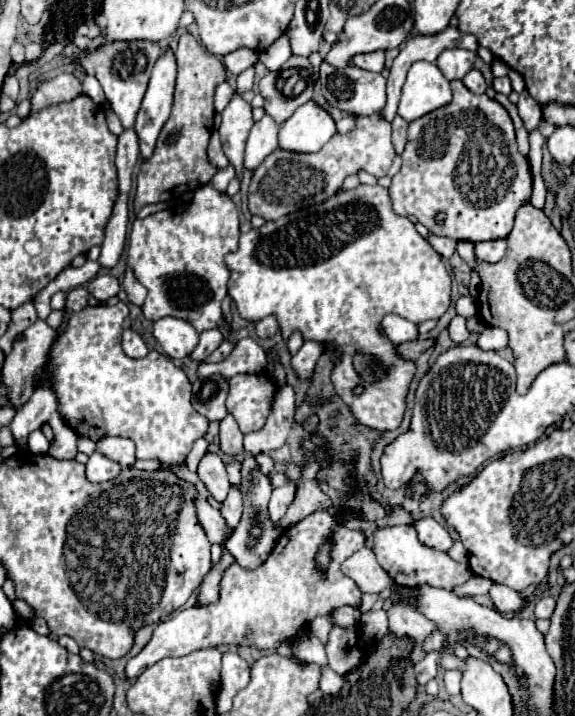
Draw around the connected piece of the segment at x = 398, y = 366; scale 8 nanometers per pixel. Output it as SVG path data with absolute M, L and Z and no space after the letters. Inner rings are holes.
M358 185L352 191L338 191L326 203L300 209L278 221L266 221L260 231L250 229L240 235L238 251L226 255L226 267L230 271L228 295L244 319L260 321L262 317L276 315L284 339L288 339L292 331L300 329L304 339L320 341L326 347L336 345L336 351L342 353L342 361L332 371L332 383L354 417L376 431L388 431L400 425L404 415L404 397L416 365L414 361L404 361L396 355L394 345L378 335L378 325L386 313L396 313L412 323L440 319L450 305L452 279L442 263L442 257L416 231L414 223L392 209L392 199L386 187ZM356 351L380 357L376 375L380 377L384 373L380 367L384 365L388 367L386 377L372 385L364 383L352 363ZM358 383L364 383L366 391L356 397L352 395L352 389Z

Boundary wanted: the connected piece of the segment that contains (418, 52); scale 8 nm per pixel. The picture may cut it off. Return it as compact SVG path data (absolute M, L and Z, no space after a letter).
M446 27L444 31L434 33L434 35L414 33L404 43L404 47L400 49L398 57L394 59L394 63L390 67L390 75L388 75L388 87L386 87L388 101L384 105L384 117L388 121L392 121L394 115L396 115L398 101L400 101L400 89L404 85L404 77L406 77L410 65L416 63L416 61L434 63L444 49L452 49L452 47L462 47L462 49L476 51L478 41L476 41L474 35L464 35L454 27Z

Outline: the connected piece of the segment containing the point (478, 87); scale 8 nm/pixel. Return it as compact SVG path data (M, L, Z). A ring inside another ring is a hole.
M472 69L472 71L462 79L462 83L464 83L472 93L476 93L476 95L482 95L482 93L488 89L486 79L484 79L482 73L476 71L476 69Z

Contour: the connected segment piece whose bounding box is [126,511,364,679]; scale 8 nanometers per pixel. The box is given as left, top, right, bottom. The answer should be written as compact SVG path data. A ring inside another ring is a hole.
M316 511L302 519L300 523L284 529L282 537L278 539L274 551L270 557L256 569L256 571L244 571L238 565L230 565L224 571L224 577L220 581L220 597L212 605L196 605L178 611L172 619L164 619L156 625L152 639L148 645L128 661L126 665L126 677L136 679L146 667L154 665L156 661L164 657L182 657L198 649L208 649L208 647L220 647L220 645L246 645L246 647L256 647L260 651L276 651L282 643L292 643L300 631L304 631L314 617L320 615L330 615L334 609L342 605L358 605L362 599L362 591L358 585L346 577L340 571L340 563L348 559L352 553L364 547L364 535L360 531L350 531L344 525L340 525L328 511ZM322 543L330 543L330 563L328 569L322 571L316 561L316 553Z

